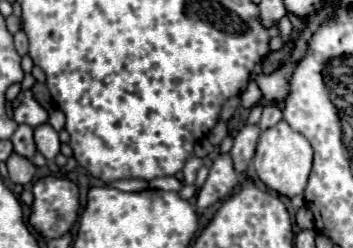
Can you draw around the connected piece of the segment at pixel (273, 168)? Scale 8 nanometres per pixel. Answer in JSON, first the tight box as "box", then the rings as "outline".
{"box":[252,119,314,199],"outline":[[[282,119],[280,123],[276,123],[274,127],[270,127],[268,131],[262,133],[252,163],[254,163],[254,169],[260,177],[260,181],[268,189],[292,199],[296,195],[302,195],[304,189],[306,189],[308,175],[310,175],[310,169],[312,169],[312,155],[314,155],[314,151],[310,147],[308,139],[304,135],[300,135],[298,131],[294,131]]]}

